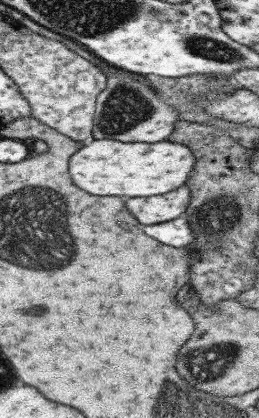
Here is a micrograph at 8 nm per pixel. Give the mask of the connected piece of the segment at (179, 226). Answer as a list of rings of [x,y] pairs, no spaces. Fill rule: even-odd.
[[[184,214],[172,221],[144,226],[144,232],[148,236],[156,238],[156,241],[161,242],[162,245],[176,248],[190,247],[195,240],[194,231]]]

